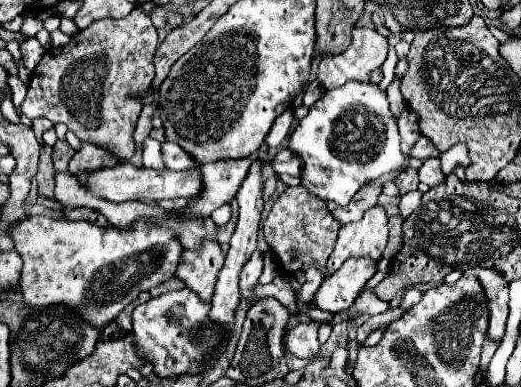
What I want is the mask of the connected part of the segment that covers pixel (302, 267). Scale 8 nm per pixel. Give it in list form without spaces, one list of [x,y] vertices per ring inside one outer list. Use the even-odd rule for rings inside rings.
[[[303,186],[287,188],[273,204],[265,224],[263,234],[269,244],[269,248],[277,254],[281,268],[285,274],[305,272],[311,264],[319,264],[323,268],[323,274],[327,276],[325,262],[331,256],[331,250],[335,248],[335,236],[339,234],[343,224],[331,216],[325,202],[319,202],[319,198],[311,198]]]

